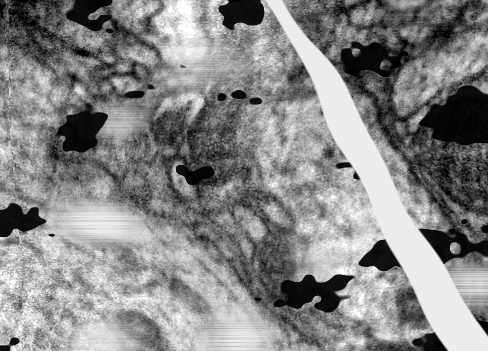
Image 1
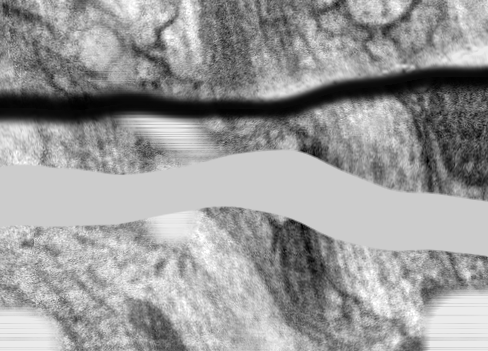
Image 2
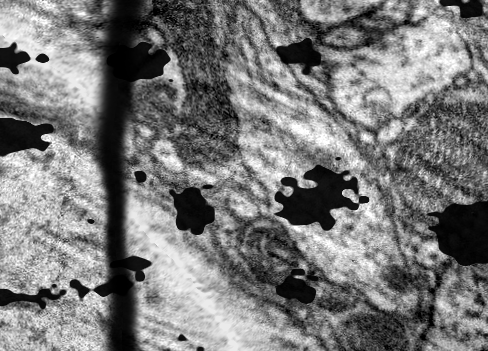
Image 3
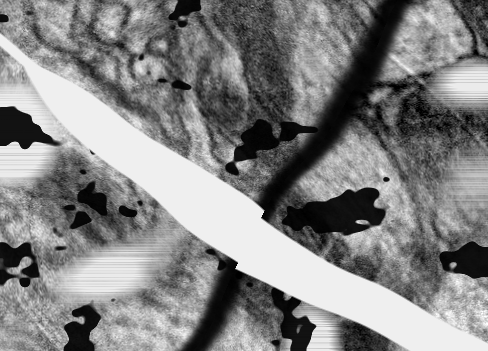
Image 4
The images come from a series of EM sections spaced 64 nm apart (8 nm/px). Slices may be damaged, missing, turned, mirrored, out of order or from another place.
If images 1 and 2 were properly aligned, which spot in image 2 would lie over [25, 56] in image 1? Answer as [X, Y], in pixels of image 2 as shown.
[34, 79]

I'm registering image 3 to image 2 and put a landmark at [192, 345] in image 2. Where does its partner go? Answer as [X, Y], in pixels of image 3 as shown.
[148, 350]

